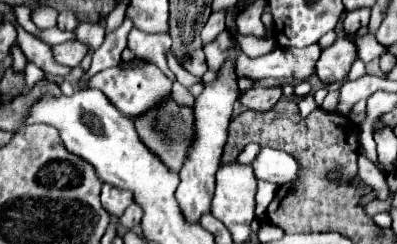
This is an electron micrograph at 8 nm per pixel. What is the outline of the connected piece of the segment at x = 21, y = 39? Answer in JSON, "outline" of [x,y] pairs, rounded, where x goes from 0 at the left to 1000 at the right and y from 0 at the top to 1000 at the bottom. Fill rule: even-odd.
{"outline":[[[40,98],[40,123],[45,135],[43,164],[60,225],[116,303],[123,332],[134,336],[134,320],[149,320],[176,299],[176,279],[136,254],[121,180],[83,139],[65,131],[45,98]]]}

